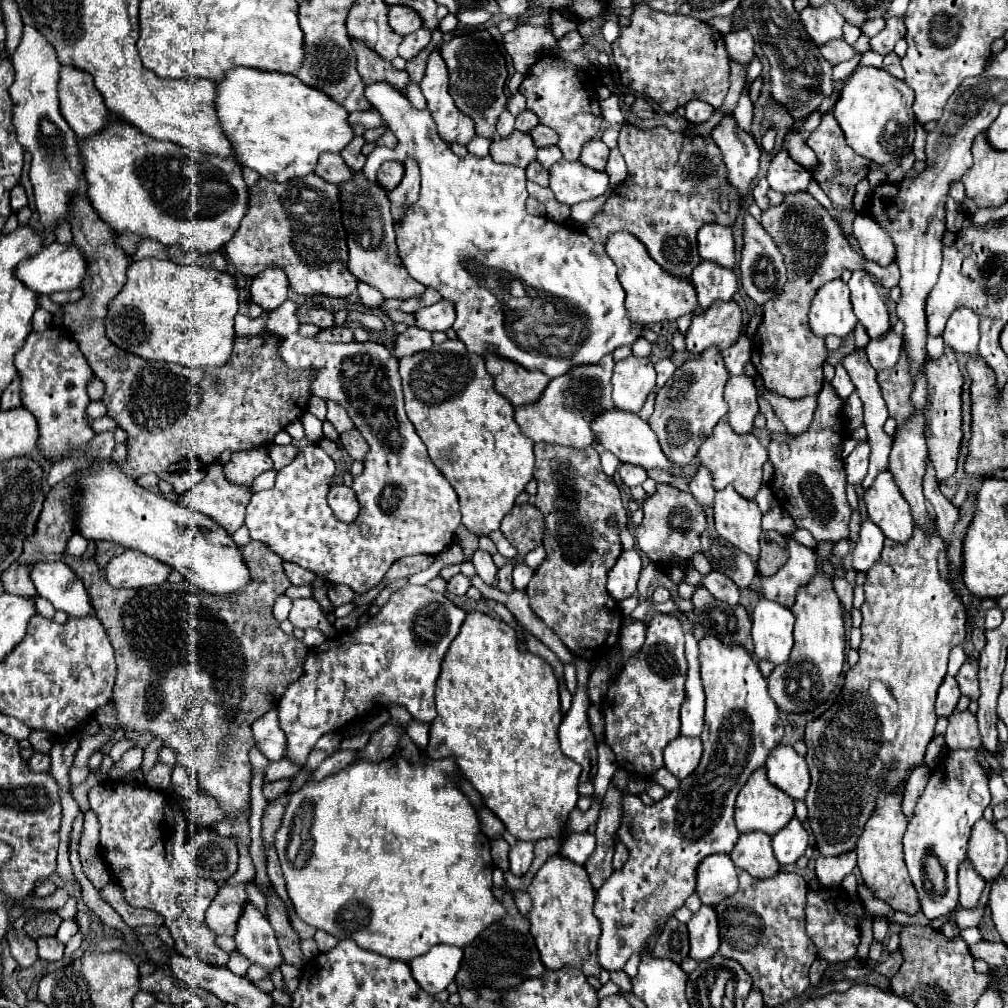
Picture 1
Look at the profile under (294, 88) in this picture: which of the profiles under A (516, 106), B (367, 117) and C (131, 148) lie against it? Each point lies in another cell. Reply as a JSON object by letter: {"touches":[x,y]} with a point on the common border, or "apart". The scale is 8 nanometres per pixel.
{"A":"apart","B":{"touches":[350,124]},"C":{"touches":[237,162]}}

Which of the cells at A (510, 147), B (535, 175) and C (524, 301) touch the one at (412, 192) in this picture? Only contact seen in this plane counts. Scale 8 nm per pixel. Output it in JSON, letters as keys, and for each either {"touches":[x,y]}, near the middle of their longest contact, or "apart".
{"A":"apart","B":"apart","C":{"touches":[419,188]}}

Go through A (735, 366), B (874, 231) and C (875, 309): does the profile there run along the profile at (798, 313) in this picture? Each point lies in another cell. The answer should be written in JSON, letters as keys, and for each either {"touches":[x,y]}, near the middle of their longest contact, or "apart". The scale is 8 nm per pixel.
{"A":{"touches":[750,351]},"B":{"touches":[874,261]},"C":{"touches":[868,272]}}

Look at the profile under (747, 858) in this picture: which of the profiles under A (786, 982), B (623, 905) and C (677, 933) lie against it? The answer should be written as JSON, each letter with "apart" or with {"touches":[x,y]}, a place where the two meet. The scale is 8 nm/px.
{"A":{"touches":[757,878]},"B":{"touches":[735,844]},"C":"apart"}

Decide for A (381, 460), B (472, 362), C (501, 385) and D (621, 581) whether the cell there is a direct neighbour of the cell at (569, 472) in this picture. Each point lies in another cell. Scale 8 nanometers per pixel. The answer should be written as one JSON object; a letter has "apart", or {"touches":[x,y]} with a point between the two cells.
{"A":"apart","B":{"touches":[534,460]},"C":"apart","D":{"touches":[606,579]}}

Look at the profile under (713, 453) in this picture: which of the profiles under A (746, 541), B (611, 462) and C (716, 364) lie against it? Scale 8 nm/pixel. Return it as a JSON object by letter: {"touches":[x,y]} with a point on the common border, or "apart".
{"A":{"touches":[736,492]},"B":"apart","C":{"touches":[707,437]}}

